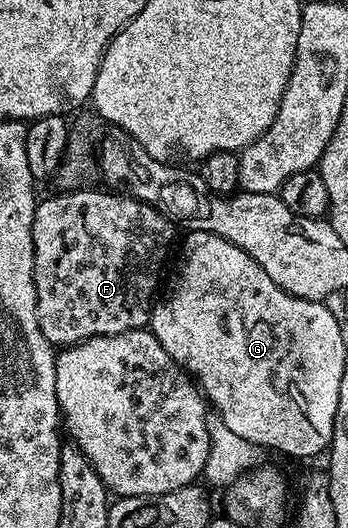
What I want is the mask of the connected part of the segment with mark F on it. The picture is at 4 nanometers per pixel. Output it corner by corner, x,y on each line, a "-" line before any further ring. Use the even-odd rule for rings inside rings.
84,189
59,192
53,198
41,197
34,212
32,243
38,328
56,348
75,346
88,338
145,329
152,320
156,285
172,246
173,223
150,204
129,198
123,192

